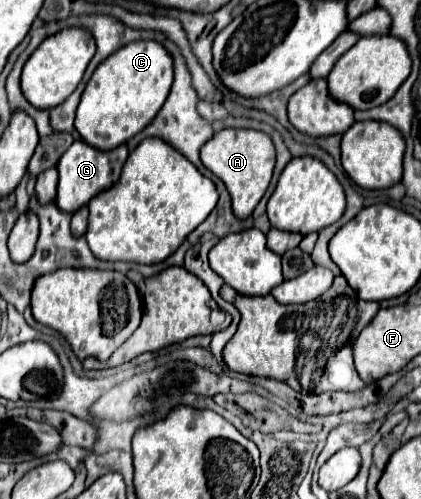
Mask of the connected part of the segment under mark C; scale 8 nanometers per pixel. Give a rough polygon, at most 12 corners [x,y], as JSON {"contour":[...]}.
{"contour":[[138,40],[92,74],[76,130],[98,150],[138,134],[174,82],[170,52]]}

